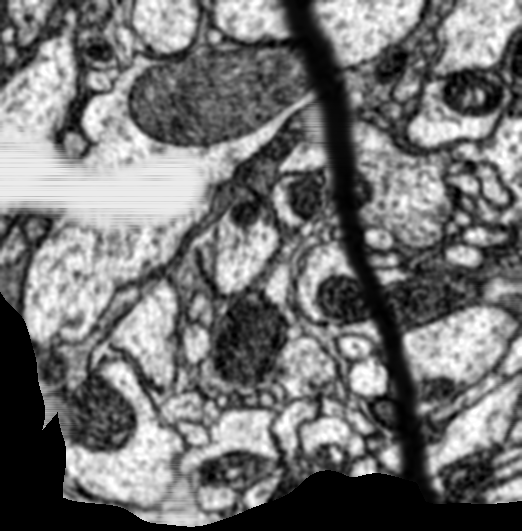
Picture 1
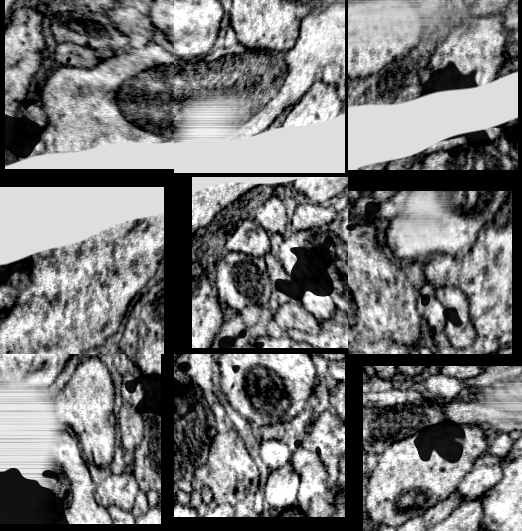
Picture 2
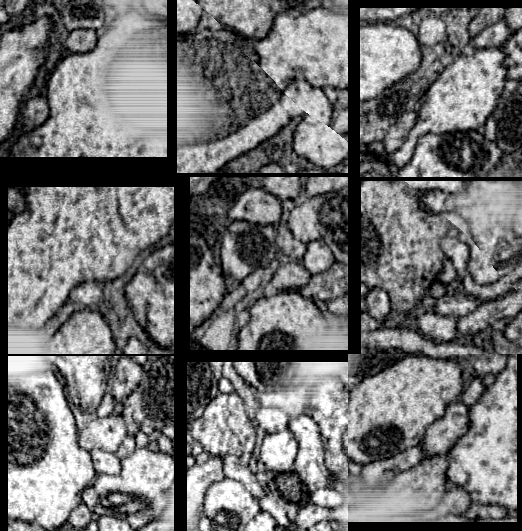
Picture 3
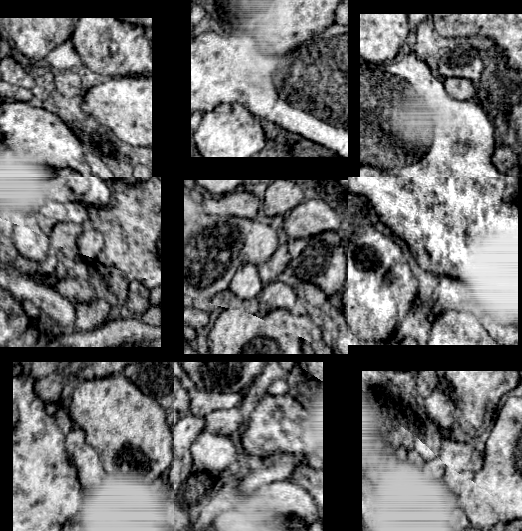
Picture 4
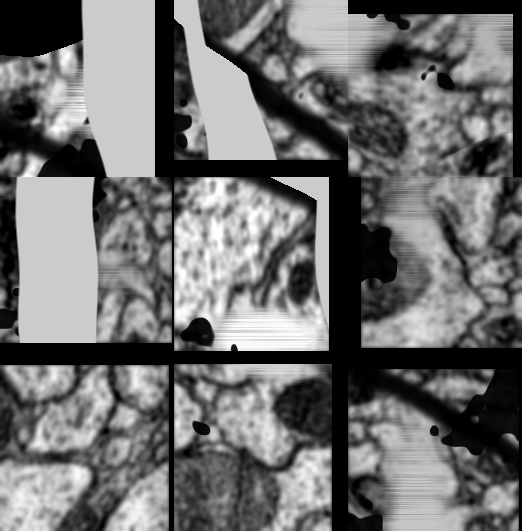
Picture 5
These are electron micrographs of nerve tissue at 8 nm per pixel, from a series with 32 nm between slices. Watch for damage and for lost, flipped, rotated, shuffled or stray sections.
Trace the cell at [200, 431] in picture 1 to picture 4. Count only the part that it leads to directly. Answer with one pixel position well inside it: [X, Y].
[433, 470]

